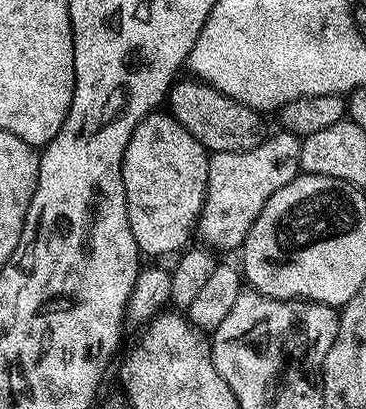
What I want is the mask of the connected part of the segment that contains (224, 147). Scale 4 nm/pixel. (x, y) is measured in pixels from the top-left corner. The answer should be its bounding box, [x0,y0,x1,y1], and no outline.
[166,78,270,152]

